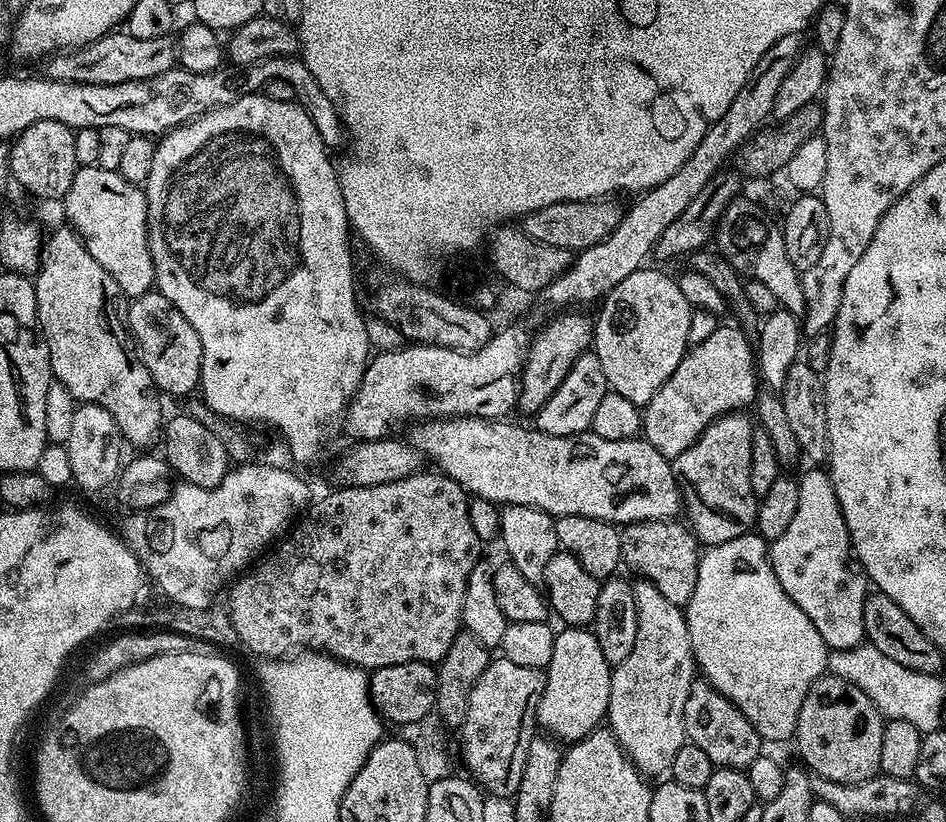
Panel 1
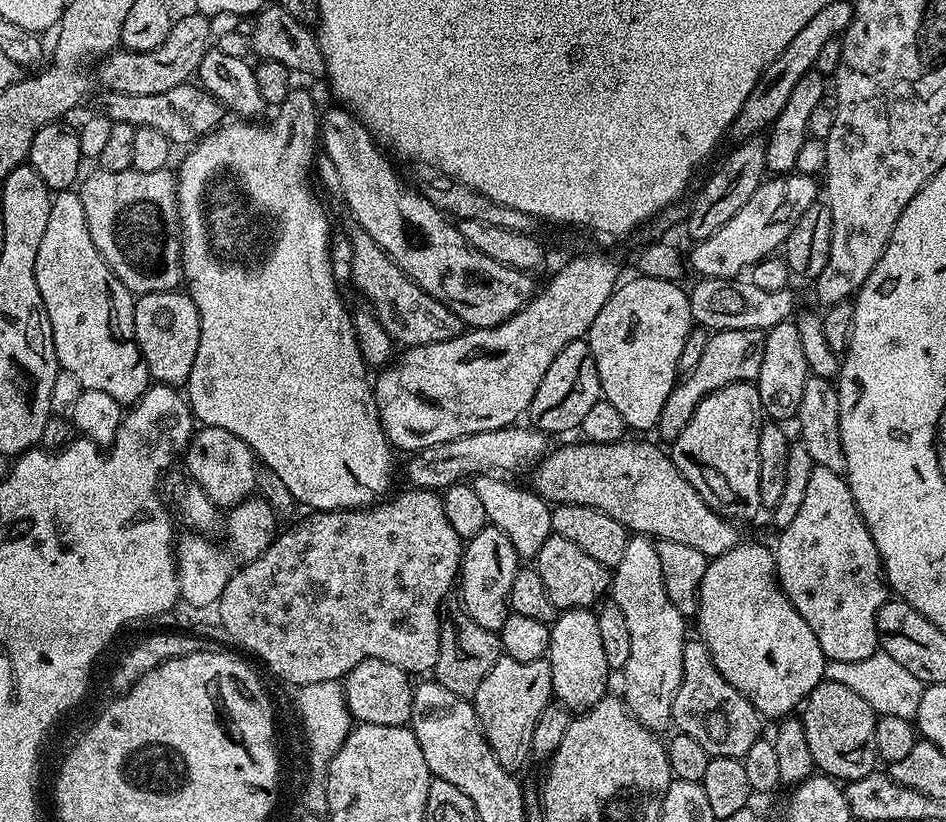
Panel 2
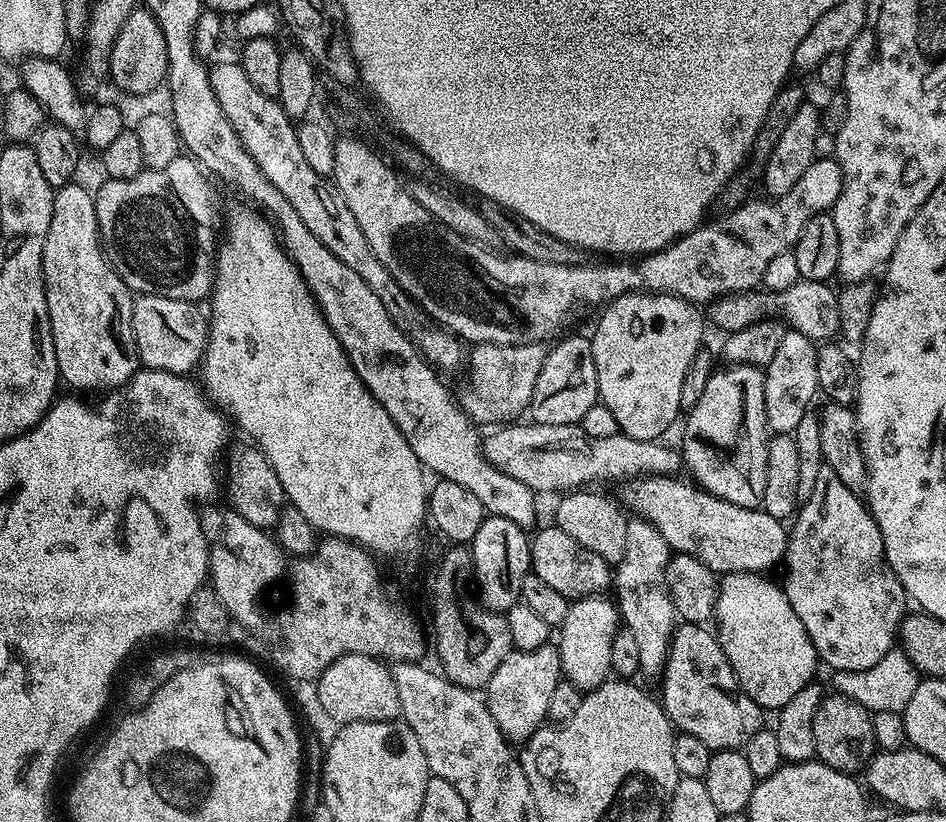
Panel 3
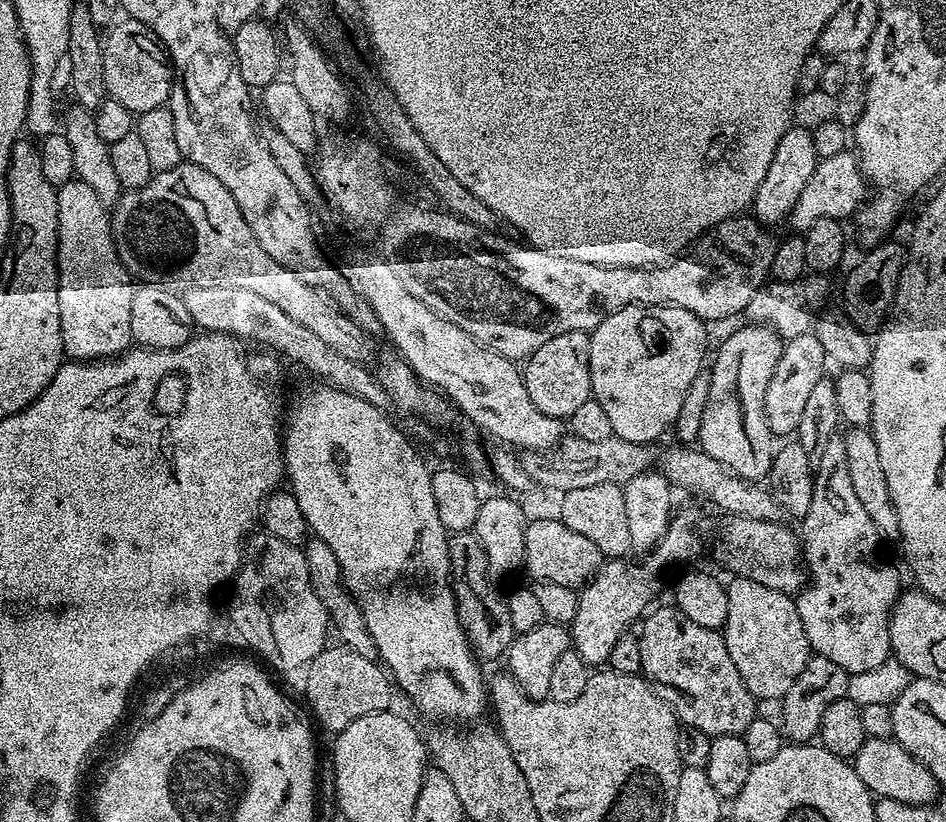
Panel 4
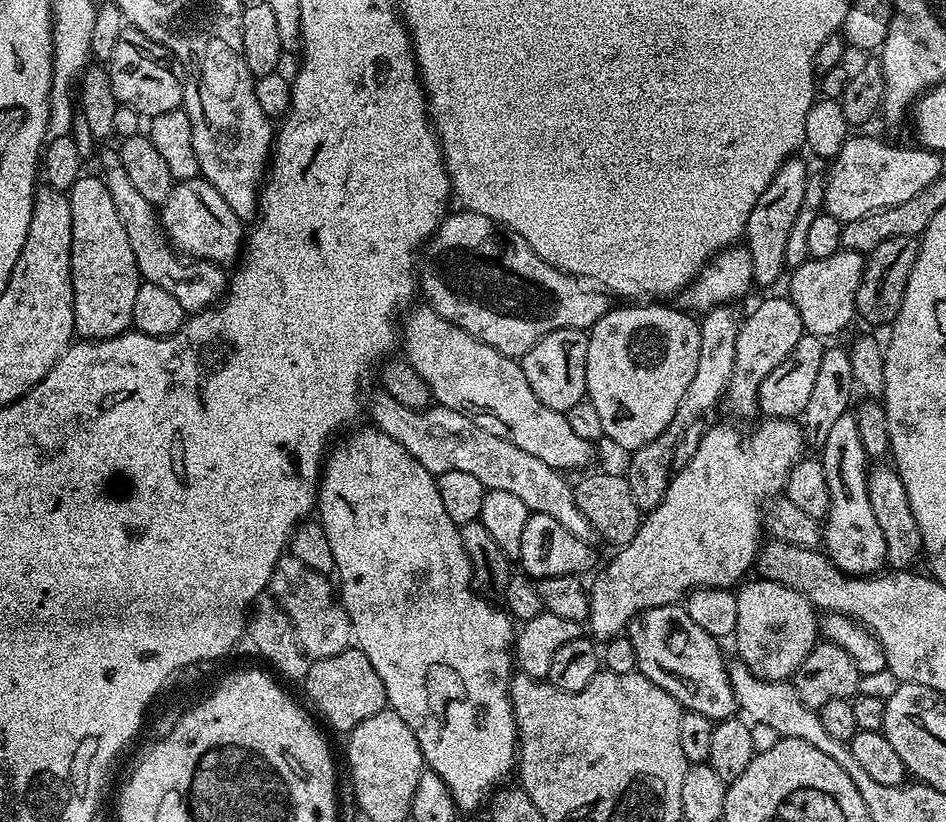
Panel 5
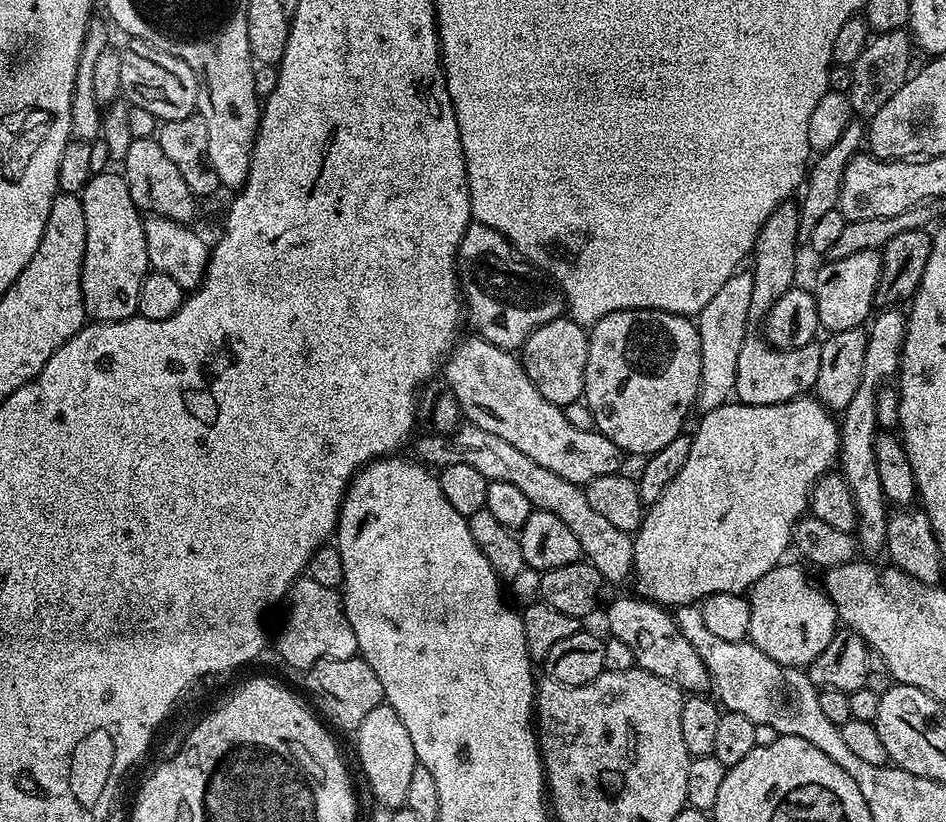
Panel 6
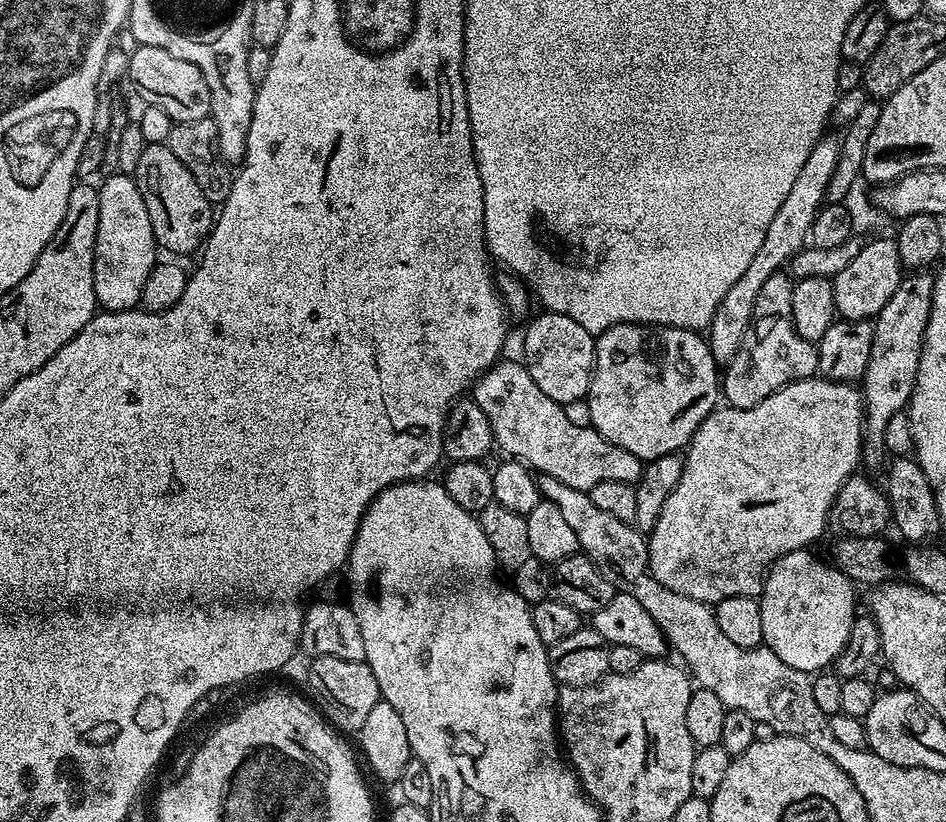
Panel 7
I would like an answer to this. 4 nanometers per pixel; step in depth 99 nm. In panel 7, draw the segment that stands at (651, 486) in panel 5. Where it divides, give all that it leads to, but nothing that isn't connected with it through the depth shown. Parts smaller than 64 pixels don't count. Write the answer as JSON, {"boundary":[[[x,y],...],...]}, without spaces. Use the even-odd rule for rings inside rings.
{"boundary":[[[821,138],[812,147],[810,158],[806,158],[806,166],[802,166],[802,171],[798,174],[790,194],[786,194],[782,206],[778,206],[778,214],[774,214],[774,219],[770,221],[766,234],[762,236],[762,246],[758,246],[750,266],[742,274],[742,278],[738,278],[738,282],[734,282],[734,286],[726,290],[726,298],[722,298],[722,302],[718,302],[714,310],[714,318],[706,329],[706,339],[717,365],[727,366],[734,358],[752,321],[754,302],[758,298],[758,290],[762,290],[762,282],[766,282],[774,273],[783,269],[792,257],[809,243],[814,218],[826,203],[827,184],[839,160],[841,141],[836,138],[828,139]]]}

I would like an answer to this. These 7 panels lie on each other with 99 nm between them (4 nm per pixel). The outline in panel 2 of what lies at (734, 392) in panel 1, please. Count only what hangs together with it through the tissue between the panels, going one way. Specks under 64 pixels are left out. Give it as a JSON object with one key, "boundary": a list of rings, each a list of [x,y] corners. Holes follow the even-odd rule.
{"boundary":[[[722,330],[709,335],[706,350],[698,366],[694,366],[694,370],[690,370],[688,376],[677,379],[670,398],[666,398],[666,406],[662,406],[658,432],[665,436],[665,441],[671,442],[678,434],[682,434],[686,422],[690,422],[702,398],[706,398],[711,392],[727,384],[755,381],[762,366],[764,337],[765,333],[758,330]]]}

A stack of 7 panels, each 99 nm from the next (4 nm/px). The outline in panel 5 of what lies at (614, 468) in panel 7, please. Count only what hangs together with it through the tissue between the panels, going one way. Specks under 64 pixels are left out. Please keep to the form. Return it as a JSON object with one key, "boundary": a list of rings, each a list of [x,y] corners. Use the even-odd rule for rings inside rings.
{"boundary":[[[431,306],[423,307],[414,309],[412,317],[402,324],[403,355],[408,364],[418,370],[418,374],[432,391],[433,401],[439,407],[458,410],[458,414],[470,418],[470,422],[478,422],[482,430],[490,430],[490,434],[506,438],[506,442],[518,446],[518,450],[526,450],[526,454],[534,454],[534,458],[542,458],[542,462],[546,462],[546,466],[551,468],[584,468],[591,462],[595,448],[593,441],[574,434],[565,413],[550,410],[550,406],[542,406],[542,402],[538,402],[534,390],[530,390],[530,382],[526,382],[526,374],[513,357],[494,350],[494,346],[486,346],[486,342],[474,338],[466,330],[453,327],[447,322],[442,323]]]}

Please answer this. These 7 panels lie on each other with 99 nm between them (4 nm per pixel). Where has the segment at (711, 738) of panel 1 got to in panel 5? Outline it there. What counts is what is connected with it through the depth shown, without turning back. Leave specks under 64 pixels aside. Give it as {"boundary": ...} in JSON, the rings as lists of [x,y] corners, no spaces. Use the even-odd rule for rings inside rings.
{"boundary":[[[674,603],[648,608],[628,623],[626,635],[630,638],[630,646],[634,646],[637,669],[643,676],[650,678],[654,686],[662,686],[662,690],[666,690],[670,698],[678,701],[681,709],[706,714],[706,718],[714,722],[730,720],[737,715],[736,695],[730,686],[726,659],[724,660],[724,652],[720,649],[721,641],[715,636],[706,634],[702,626],[695,624],[690,618],[687,607]]]}

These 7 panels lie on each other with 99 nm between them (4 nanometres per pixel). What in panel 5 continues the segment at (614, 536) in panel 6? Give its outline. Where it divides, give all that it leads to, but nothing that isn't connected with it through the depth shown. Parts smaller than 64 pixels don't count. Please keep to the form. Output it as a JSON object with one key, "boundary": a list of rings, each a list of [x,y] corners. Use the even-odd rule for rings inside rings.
{"boundary":[[[386,391],[377,392],[377,396],[372,400],[372,405],[369,408],[367,405],[366,408],[367,412],[369,410],[372,414],[371,423],[390,438],[394,438],[394,442],[402,445],[406,454],[410,454],[410,458],[422,462],[422,466],[426,466],[426,470],[433,476],[446,474],[446,470],[462,470],[466,474],[474,474],[474,478],[478,478],[478,482],[482,482],[482,486],[486,490],[507,490],[509,494],[515,494],[522,502],[526,502],[529,513],[550,514],[550,518],[562,522],[562,526],[566,526],[566,530],[570,530],[570,534],[578,534],[578,538],[586,541],[593,539],[592,523],[578,508],[573,485],[564,481],[565,473],[563,471],[546,466],[546,462],[542,462],[542,458],[534,458],[534,454],[526,454],[526,450],[518,450],[518,446],[506,442],[506,438],[498,438],[498,434],[490,434],[490,430],[482,430],[482,426],[478,426],[478,422],[470,422],[470,418],[458,414],[458,410],[439,406],[411,408],[402,406],[402,402],[398,402]]]}

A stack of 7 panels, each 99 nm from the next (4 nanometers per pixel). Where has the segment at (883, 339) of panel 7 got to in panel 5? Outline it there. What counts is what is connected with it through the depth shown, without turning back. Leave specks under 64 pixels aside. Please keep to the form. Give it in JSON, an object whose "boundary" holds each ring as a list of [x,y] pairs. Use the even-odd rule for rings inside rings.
{"boundary":[[[849,410],[836,419],[830,429],[818,459],[826,470],[826,486],[830,486],[830,506],[822,521],[822,548],[829,560],[849,576],[870,576],[885,567],[886,538],[882,538],[882,526],[874,518],[868,497],[868,469],[870,457],[858,438],[858,422],[855,411]]]}

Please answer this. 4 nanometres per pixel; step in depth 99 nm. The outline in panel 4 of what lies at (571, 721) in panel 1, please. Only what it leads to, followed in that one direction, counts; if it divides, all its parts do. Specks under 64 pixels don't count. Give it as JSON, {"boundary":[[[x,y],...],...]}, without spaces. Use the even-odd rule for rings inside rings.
{"boundary":[[[673,515],[668,521],[668,529],[663,538],[647,554],[639,557],[640,564],[633,558],[605,559],[596,575],[579,589],[578,612],[574,614],[574,622],[570,626],[570,644],[589,666],[604,666],[608,663],[608,655],[614,642],[622,638],[649,611],[652,599],[660,592],[660,575],[671,564],[684,564],[687,560],[696,560],[700,556],[700,538],[696,534],[696,526],[688,516]]]}

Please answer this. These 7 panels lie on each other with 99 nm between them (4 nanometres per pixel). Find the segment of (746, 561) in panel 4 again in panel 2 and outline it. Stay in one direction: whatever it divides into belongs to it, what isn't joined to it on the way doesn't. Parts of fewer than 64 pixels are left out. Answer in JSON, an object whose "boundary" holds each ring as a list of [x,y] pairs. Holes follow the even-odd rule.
{"boundary":[[[644,438],[629,439],[618,444],[568,444],[560,450],[553,449],[536,467],[531,469],[531,487],[549,505],[578,504],[584,507],[596,508],[615,518],[629,533],[643,534],[657,541],[673,540],[682,542],[682,546],[690,546],[709,558],[720,556],[726,550],[741,543],[742,536],[733,521],[715,512],[703,498],[682,478],[678,466],[674,466],[671,455],[652,444],[647,444]]]}

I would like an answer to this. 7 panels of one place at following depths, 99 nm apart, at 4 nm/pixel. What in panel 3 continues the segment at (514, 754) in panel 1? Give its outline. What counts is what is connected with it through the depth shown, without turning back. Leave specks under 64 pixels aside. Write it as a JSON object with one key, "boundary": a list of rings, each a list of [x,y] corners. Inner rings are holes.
{"boundary":[[[555,643],[543,644],[536,650],[513,650],[502,658],[502,666],[494,670],[486,686],[486,703],[504,737],[510,742],[523,742],[535,734],[548,720],[550,694],[561,678],[560,649]]]}

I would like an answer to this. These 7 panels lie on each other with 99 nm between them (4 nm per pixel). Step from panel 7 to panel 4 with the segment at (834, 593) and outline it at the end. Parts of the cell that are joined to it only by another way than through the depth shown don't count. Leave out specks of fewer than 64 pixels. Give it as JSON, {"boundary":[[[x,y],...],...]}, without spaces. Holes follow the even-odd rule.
{"boundary":[[[737,576],[729,579],[726,584],[728,590],[728,617],[722,629],[726,642],[726,650],[730,650],[730,658],[738,674],[742,674],[742,682],[746,690],[756,697],[757,701],[783,701],[786,690],[794,686],[794,678],[802,674],[810,655],[806,630],[802,630],[802,618],[798,618],[795,599],[787,592],[770,590],[770,586],[762,586],[758,582],[750,582],[750,578]]]}

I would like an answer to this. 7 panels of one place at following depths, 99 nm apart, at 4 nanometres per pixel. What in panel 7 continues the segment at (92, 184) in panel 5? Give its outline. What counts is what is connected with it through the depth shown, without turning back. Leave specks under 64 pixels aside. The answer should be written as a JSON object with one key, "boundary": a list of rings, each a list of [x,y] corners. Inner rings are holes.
{"boundary":[[[128,174],[108,176],[98,184],[98,234],[94,242],[94,294],[106,312],[131,312],[142,298],[142,285],[158,262],[158,245],[150,226],[142,190]]]}

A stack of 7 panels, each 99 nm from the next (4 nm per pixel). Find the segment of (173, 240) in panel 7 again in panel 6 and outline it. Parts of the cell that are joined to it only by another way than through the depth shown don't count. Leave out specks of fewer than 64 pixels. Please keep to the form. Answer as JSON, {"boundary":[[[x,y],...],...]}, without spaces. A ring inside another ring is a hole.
{"boundary":[[[132,139],[130,150],[126,150],[126,158],[122,162],[122,175],[141,213],[165,216],[179,224],[188,224],[195,218],[197,197],[193,196],[190,186],[186,186],[186,178],[182,178],[178,166],[166,158],[159,139]]]}

